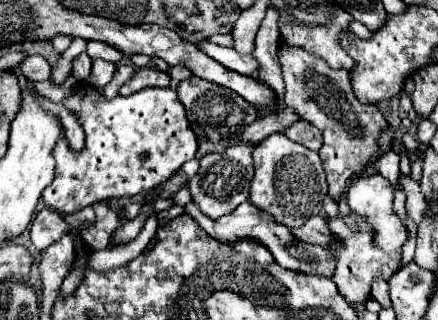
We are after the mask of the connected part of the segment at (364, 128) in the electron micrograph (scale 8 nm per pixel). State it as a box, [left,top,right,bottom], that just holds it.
[278,46,386,200]

